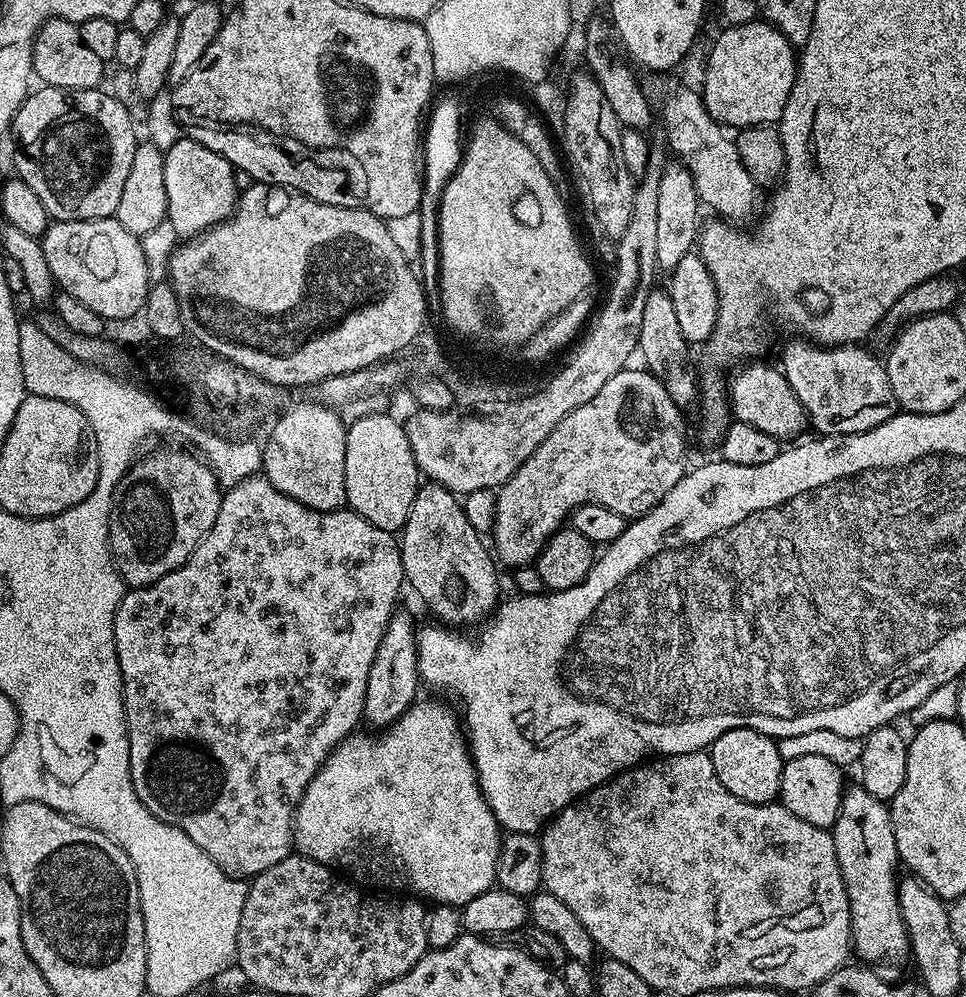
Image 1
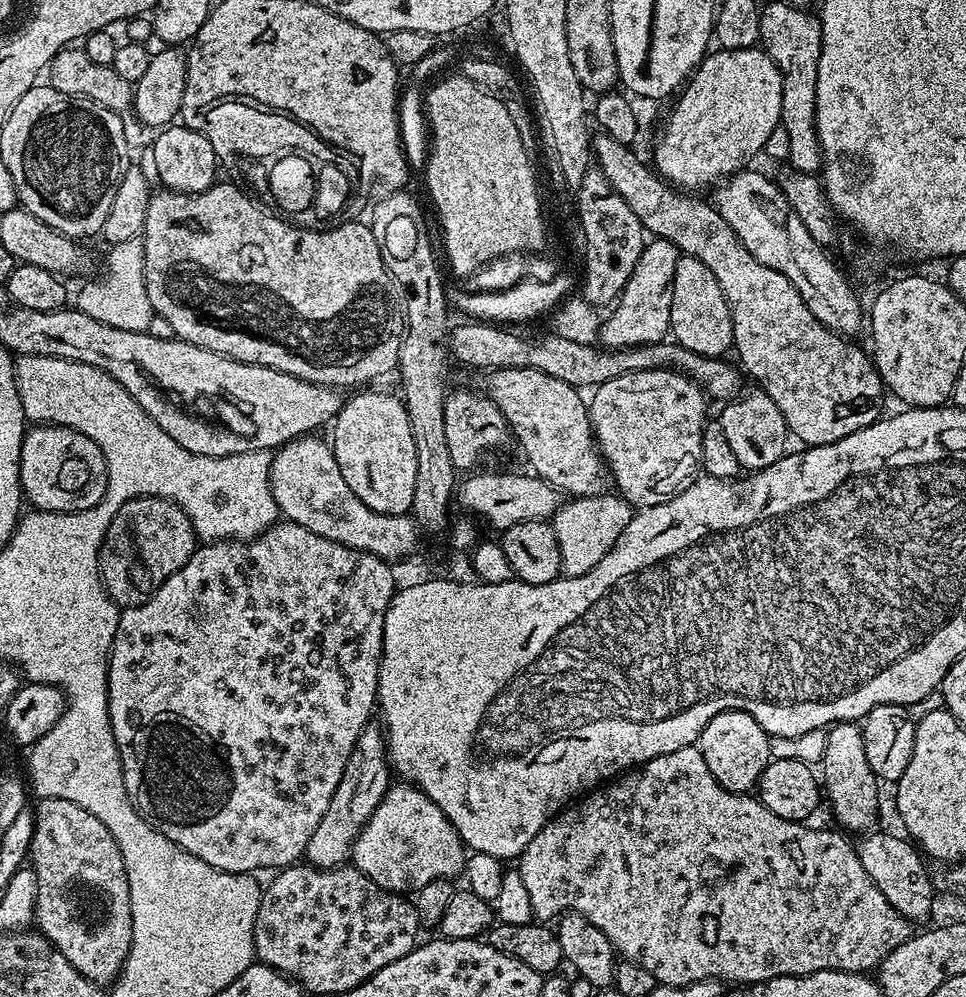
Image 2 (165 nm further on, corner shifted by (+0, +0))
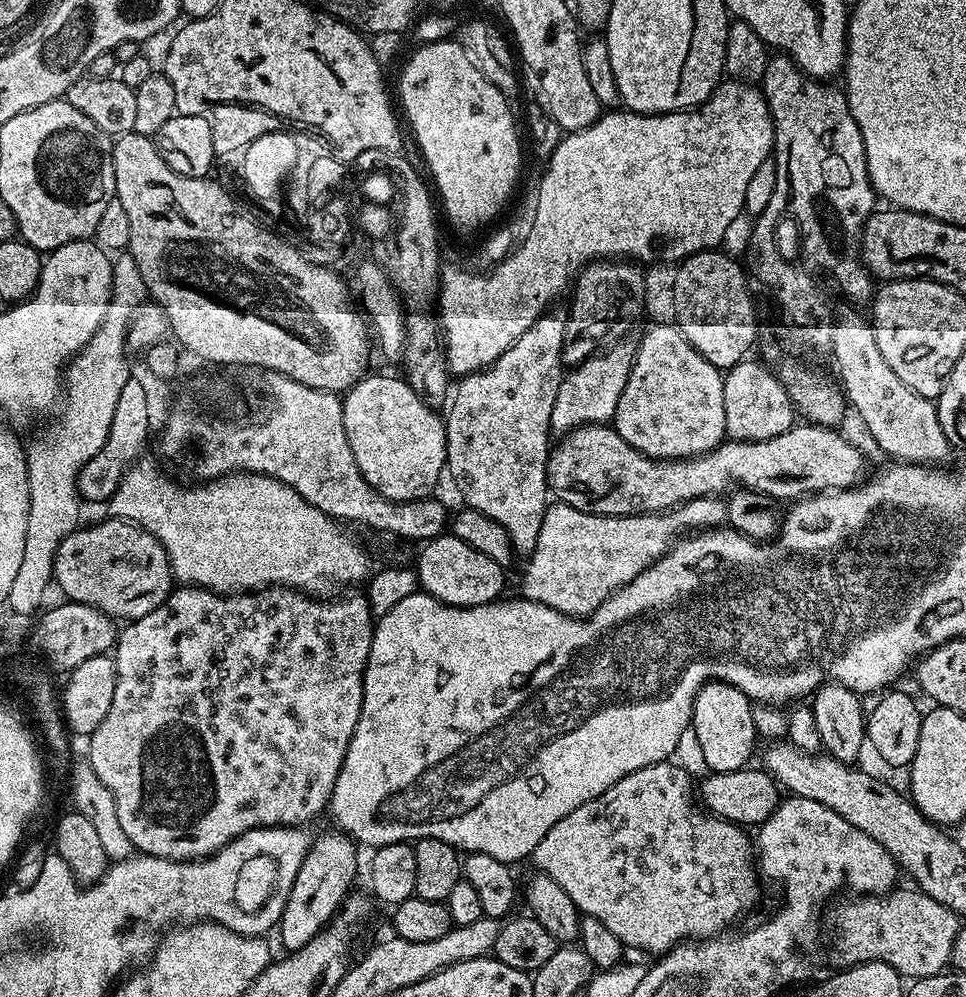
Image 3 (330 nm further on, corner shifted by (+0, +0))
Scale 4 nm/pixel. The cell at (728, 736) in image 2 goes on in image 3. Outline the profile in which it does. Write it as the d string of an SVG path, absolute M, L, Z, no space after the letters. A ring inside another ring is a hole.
M712 680L698 690L692 707L691 735L696 735L696 744L700 747L700 756L708 767L709 773L733 772L745 767L756 748L758 737L752 715L753 701L749 700L742 690L724 683L722 680Z

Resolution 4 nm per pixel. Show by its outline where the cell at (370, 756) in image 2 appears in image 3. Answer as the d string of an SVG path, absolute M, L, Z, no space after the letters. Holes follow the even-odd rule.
M335 834L336 836L324 836L317 839L309 848L308 854L302 864L302 870L298 872L298 878L294 880L294 886L290 890L290 898L284 907L284 913L278 925L280 940L288 947L288 950L302 948L309 944L318 933L324 931L332 923L332 917L340 911L340 905L353 891L352 883L356 880L356 851L357 845L351 836L347 834Z

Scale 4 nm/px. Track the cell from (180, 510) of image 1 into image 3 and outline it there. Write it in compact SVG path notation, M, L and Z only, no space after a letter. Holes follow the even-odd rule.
M107 518L89 528L80 526L58 546L53 577L67 599L89 604L120 622L150 614L174 590L172 563L155 531L139 528L128 518Z

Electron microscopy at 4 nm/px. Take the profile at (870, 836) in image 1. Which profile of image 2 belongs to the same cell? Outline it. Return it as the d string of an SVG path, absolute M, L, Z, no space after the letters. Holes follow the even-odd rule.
M841 722L831 725L827 733L822 761L822 788L826 793L826 802L832 806L833 812L845 824L843 827L849 833L867 834L877 827L876 815L880 812L881 785L874 770L870 770L870 761L866 759L861 725L856 722Z

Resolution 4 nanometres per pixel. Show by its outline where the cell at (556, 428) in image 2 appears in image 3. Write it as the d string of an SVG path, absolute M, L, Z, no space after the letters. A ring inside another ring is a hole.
M807 422L797 423L790 430L786 430L786 434L778 434L778 438L770 438L762 442L742 442L741 440L728 440L722 442L714 450L704 453L702 456L691 456L688 460L655 460L646 454L642 454L638 450L634 450L634 446L630 446L630 442L626 442L626 438L622 438L616 433L615 427L608 424L583 424L580 428L567 433L563 437L564 440L560 445L553 447L548 454L548 486L551 495L555 497L561 504L569 504L576 507L579 511L590 513L590 515L604 516L628 516L628 515L646 515L648 513L665 513L671 509L680 507L690 499L696 499L699 496L717 496L723 497L725 494L731 493L737 486L740 488L749 488L751 492L763 492L765 496L771 496L773 501L788 500L787 502L795 502L805 496L819 494L821 492L835 492L842 488L850 488L861 483L864 472L864 456L847 440L844 436L839 436L836 428L823 428L821 424L810 424Z

